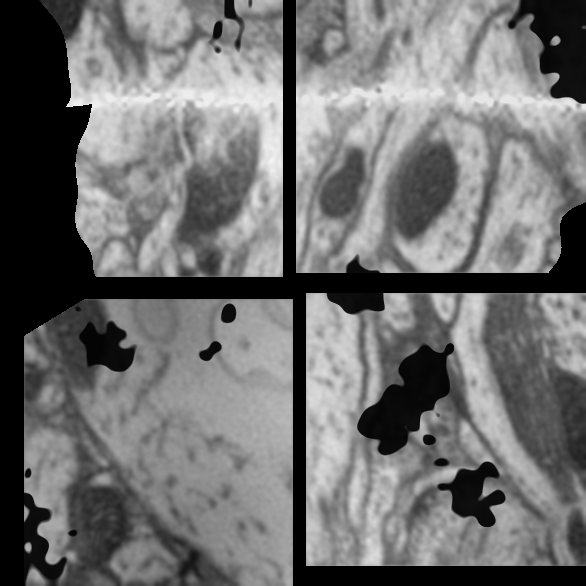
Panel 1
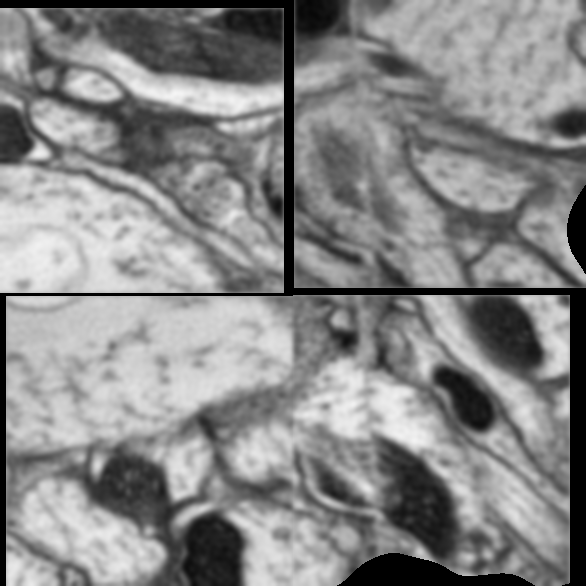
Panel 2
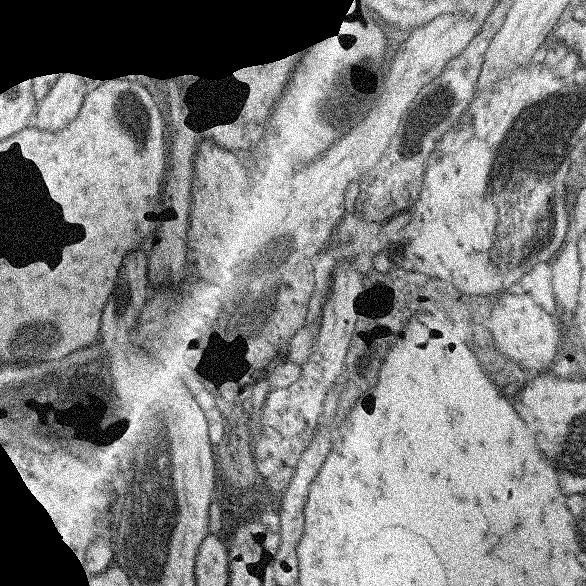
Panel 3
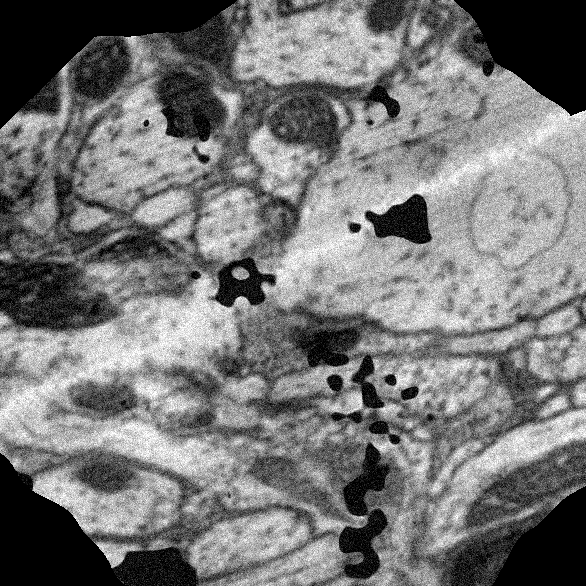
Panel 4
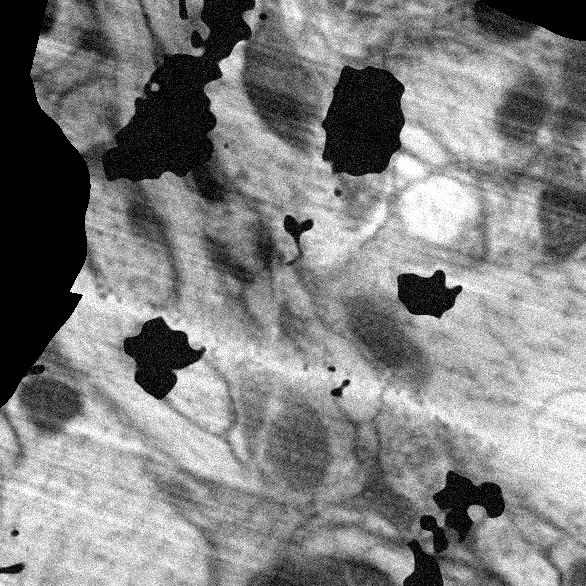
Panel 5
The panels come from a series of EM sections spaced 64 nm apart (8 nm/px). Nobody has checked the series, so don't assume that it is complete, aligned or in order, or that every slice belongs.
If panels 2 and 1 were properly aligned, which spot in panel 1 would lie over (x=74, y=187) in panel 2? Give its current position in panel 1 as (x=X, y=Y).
(x=343, y=318)

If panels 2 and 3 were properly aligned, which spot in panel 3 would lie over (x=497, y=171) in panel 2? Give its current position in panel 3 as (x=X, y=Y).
(x=199, y=179)

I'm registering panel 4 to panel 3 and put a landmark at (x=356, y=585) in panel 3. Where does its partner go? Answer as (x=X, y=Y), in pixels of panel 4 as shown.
(x=544, y=252)

